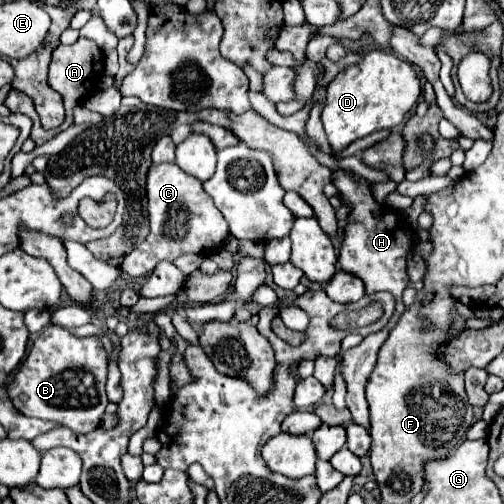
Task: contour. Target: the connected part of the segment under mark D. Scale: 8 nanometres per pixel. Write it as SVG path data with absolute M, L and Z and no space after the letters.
M383 50L367 52L359 64L343 70L327 86L327 104L323 108L321 122L331 150L341 152L357 138L399 126L405 114L415 106L419 94L421 82L409 62Z

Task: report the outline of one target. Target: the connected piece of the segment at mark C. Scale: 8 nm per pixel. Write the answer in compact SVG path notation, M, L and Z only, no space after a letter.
M153 164L149 168L147 212L151 224L149 236L131 254L127 254L121 264L121 270L131 278L149 276L161 260L173 262L183 254L205 254L221 248L229 236L227 220L215 208L213 198L203 190L203 184L185 174L177 164Z

